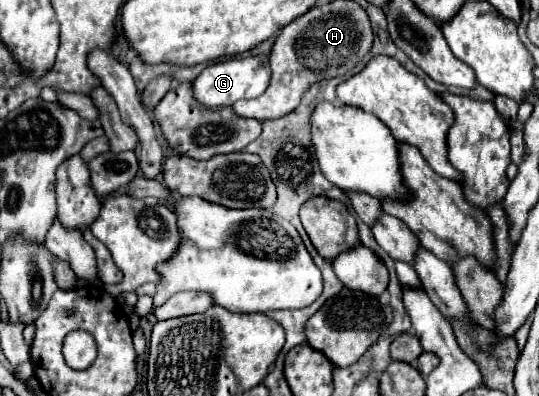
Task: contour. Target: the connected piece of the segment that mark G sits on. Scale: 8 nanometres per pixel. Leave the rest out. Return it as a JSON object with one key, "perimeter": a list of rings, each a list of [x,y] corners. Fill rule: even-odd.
{"perimeter":[[[258,55],[258,57],[234,57],[234,59],[224,59],[218,63],[208,65],[192,83],[192,93],[198,103],[204,107],[216,109],[216,107],[228,107],[234,105],[240,99],[254,99],[264,93],[264,87],[268,87],[268,57]]]}

